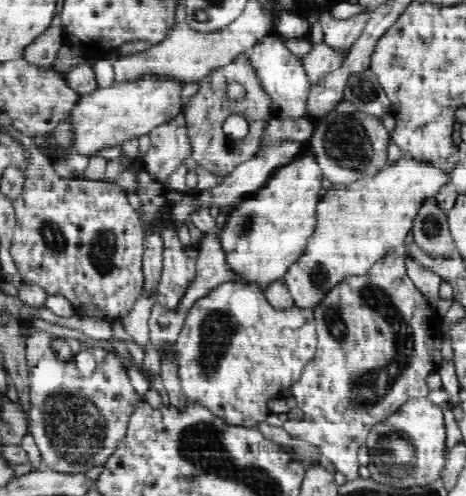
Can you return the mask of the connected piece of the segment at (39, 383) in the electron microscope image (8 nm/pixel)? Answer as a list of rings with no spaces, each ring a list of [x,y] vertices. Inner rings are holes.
[[[36,330],[26,338],[26,346],[30,427],[40,450],[43,468],[53,472],[79,474],[101,466],[116,449],[118,442],[127,436],[131,412],[143,400],[131,384],[128,368],[125,368],[114,352],[95,346],[88,351],[94,355],[97,367],[89,378],[85,378],[76,366],[75,355],[84,349],[78,340],[50,337],[47,332]]]

